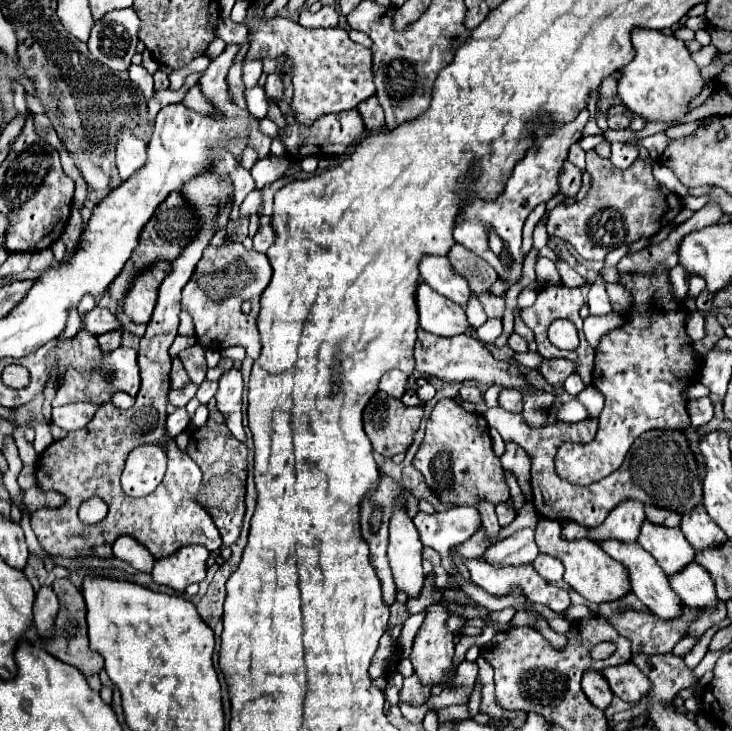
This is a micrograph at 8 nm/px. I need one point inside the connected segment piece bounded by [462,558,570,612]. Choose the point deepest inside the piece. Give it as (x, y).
(498, 581)

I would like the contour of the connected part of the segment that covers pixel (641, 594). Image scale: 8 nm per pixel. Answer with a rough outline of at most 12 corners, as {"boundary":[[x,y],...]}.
{"boundary":[[640,544],[600,546],[628,570],[632,592],[656,616],[682,614],[668,576]]}

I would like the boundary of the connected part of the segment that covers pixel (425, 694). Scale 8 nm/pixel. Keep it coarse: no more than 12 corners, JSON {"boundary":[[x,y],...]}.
{"boundary":[[416,676],[404,678],[400,700],[422,706],[430,698]]}

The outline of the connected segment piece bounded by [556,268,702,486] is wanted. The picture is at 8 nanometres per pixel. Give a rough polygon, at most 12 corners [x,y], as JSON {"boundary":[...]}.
{"boundary":[[668,270],[622,276],[624,328],[596,346],[592,444],[556,472],[592,484],[654,428],[686,430],[702,360]]}

